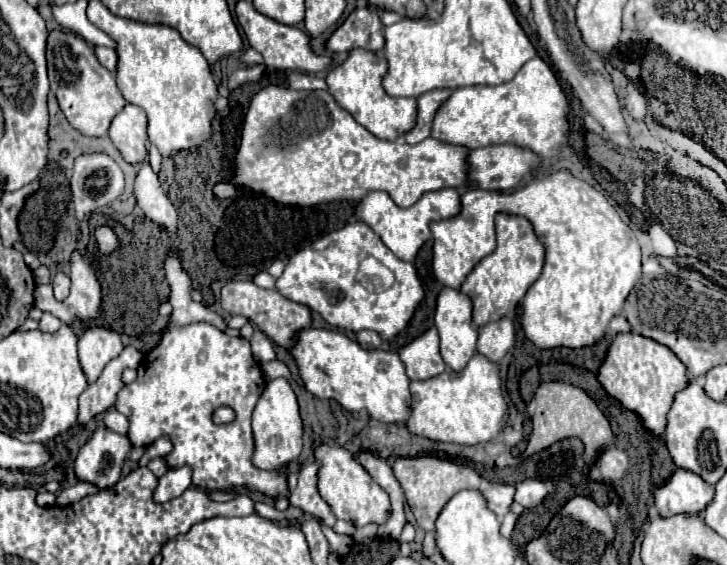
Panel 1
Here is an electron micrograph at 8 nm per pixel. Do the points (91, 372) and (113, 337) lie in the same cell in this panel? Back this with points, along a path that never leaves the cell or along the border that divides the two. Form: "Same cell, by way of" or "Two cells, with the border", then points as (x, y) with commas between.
Same cell, by way of (93, 371)

